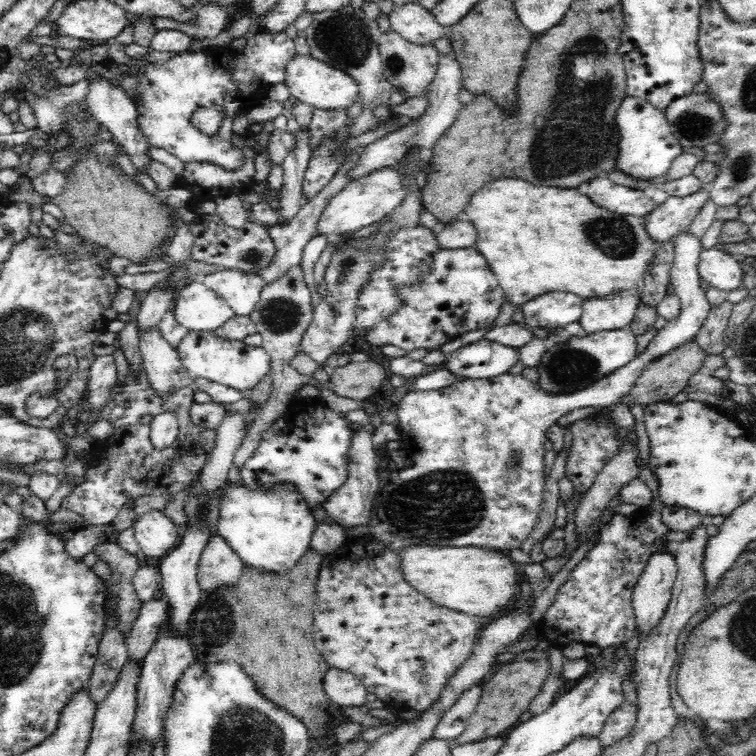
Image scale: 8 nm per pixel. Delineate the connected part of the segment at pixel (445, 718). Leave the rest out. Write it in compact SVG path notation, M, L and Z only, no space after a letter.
M478 682L472 688L468 688L466 692L462 692L452 708L449 708L438 721L433 732L434 739L452 742L454 738L458 738L464 732L466 721L477 707L485 684L486 682Z

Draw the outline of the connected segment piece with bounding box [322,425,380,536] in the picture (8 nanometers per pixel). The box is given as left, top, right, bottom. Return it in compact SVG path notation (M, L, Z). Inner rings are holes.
M360 426L352 435L352 444L348 450L348 476L347 479L323 502L323 506L329 517L344 527L344 533L358 525L367 525L370 514L374 510L374 498L380 490L380 480L376 473L378 456L372 444L372 433L366 431L366 426Z

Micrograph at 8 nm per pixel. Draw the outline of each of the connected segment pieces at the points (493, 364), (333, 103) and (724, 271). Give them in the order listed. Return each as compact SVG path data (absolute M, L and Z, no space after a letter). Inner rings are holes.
M485 339L462 346L443 363L445 370L459 379L490 379L510 372L520 362L518 349Z
M294 55L285 68L284 83L296 100L310 104L314 109L346 110L351 103L360 98L359 88L351 76L312 55Z
M721 248L702 249L697 266L702 280L710 287L731 291L740 288L743 281L743 270L730 252Z

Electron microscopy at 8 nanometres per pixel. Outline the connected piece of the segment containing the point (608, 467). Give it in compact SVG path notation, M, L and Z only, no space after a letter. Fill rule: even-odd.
M625 443L620 452L604 465L588 492L579 500L574 517L578 537L589 531L593 520L606 510L610 500L619 494L624 483L638 477L638 444Z

